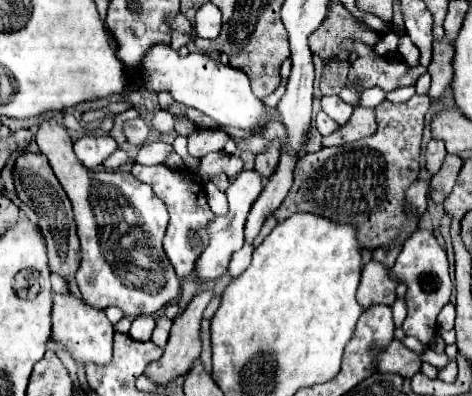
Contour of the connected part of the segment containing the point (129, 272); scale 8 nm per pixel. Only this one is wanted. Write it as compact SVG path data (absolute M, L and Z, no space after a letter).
M56 116L42 120L36 142L40 152L50 160L50 166L66 190L80 236L82 264L76 272L78 288L84 300L98 310L118 306L126 316L154 314L170 304L178 292L178 276L166 260L162 238L168 228L166 204L152 192L148 184L136 180L130 172L90 172L72 152L72 140Z

